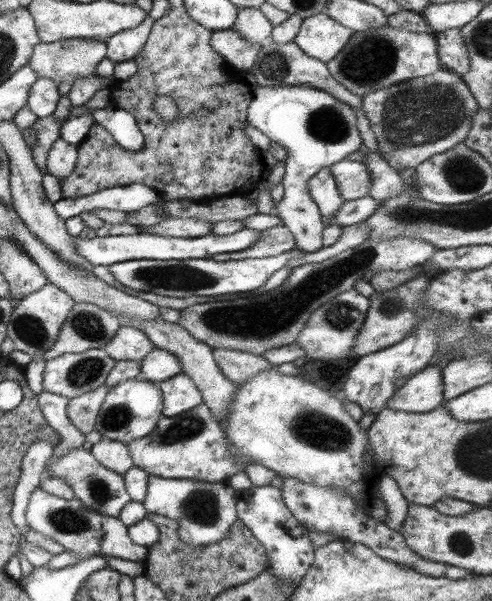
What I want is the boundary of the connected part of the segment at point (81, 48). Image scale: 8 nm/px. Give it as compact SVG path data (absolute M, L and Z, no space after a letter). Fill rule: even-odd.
M63 39L52 43L39 43L33 47L29 62L32 72L38 78L47 78L57 85L65 81L75 81L94 75L99 61L105 58L106 46L103 41L93 39Z

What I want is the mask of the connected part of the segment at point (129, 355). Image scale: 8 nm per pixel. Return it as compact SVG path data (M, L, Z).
M120 326L102 350L116 361L141 361L153 349L151 342L137 328Z

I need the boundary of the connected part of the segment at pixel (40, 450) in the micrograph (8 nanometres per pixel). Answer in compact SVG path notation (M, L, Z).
M35 441L27 447L21 459L21 474L13 487L10 508L10 519L17 527L20 538L25 538L25 531L29 529L25 520L25 507L29 501L29 495L38 487L47 459L51 457L53 449L49 441Z

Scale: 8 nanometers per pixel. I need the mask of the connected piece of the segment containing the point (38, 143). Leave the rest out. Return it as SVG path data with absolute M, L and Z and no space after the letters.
M53 115L45 118L36 118L30 126L35 130L35 145L31 149L33 163L37 165L39 171L46 170L47 153L51 145L59 143L59 129L61 119L55 119Z

